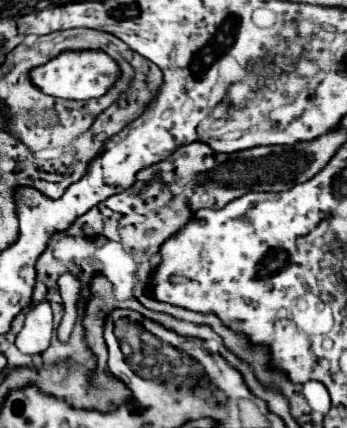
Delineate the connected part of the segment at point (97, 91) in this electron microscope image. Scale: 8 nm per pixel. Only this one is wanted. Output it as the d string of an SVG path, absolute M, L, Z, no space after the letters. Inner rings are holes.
M65 51L59 57L55 57L53 61L45 63L41 67L35 67L31 71L33 83L43 93L61 97L61 99L75 99L75 101L105 95L117 77L119 77L117 63L103 51Z

